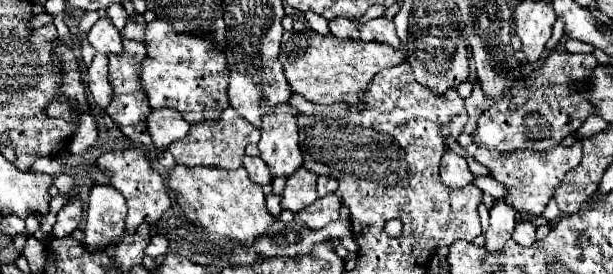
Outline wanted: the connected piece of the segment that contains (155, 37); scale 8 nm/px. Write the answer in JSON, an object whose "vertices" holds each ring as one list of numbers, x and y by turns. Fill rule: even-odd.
{"vertices":[[153,19,151,23,147,23,145,47,147,59,141,67,141,85,149,97,151,109,177,109,189,123,219,119,221,109,229,105,229,71,225,53,217,51,209,41,185,33,175,33,163,19]]}

